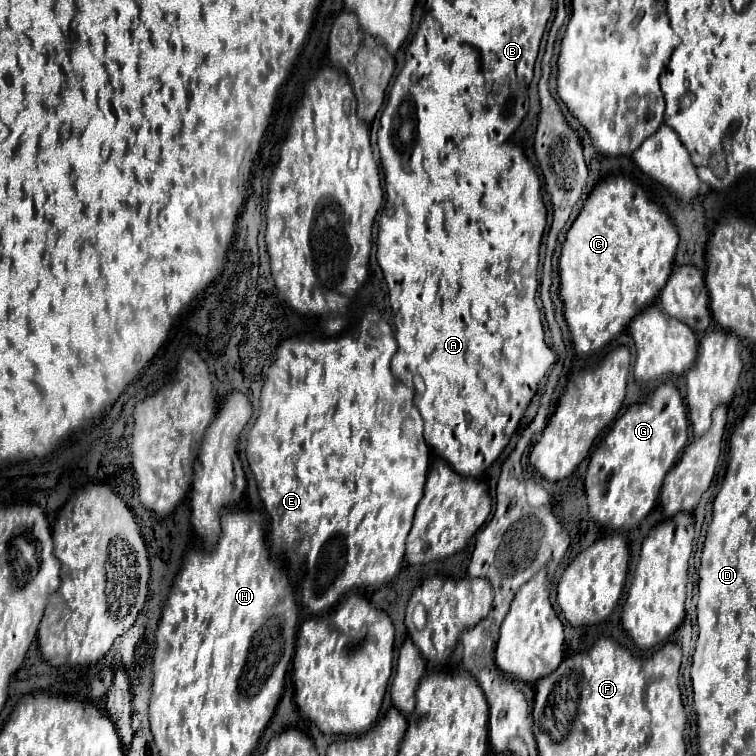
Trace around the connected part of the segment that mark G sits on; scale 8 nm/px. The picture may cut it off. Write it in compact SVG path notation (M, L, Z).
M662 383L654 389L652 395L648 395L646 399L640 399L622 417L618 417L616 423L606 433L606 437L600 439L600 443L594 447L588 469L586 469L586 481L584 481L590 517L606 529L628 531L636 527L654 507L662 481L666 473L672 469L672 465L676 463L686 441L688 441L688 417L686 417L684 401L672 383Z

